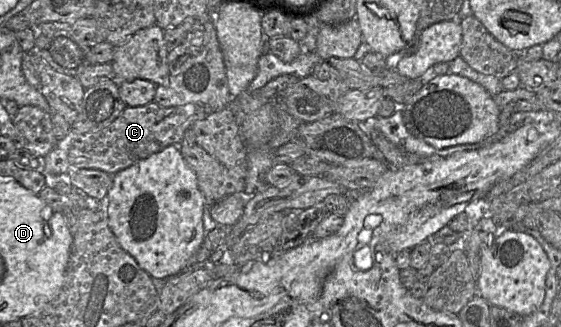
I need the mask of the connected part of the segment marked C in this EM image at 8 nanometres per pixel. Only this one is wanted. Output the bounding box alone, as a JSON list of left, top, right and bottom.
[43,101,207,174]

